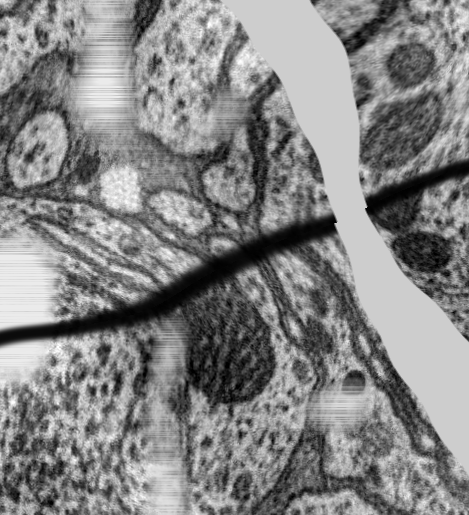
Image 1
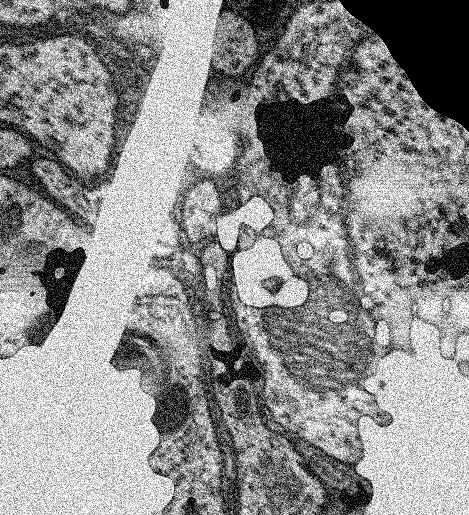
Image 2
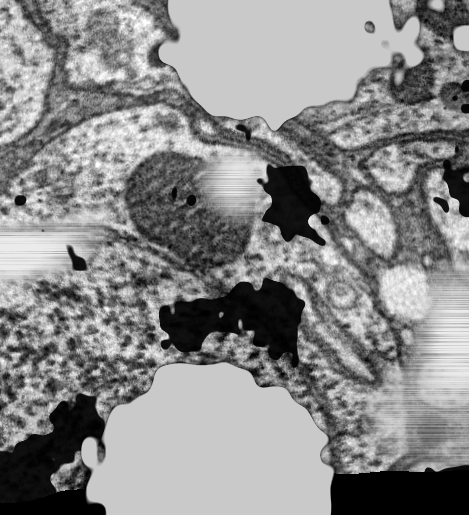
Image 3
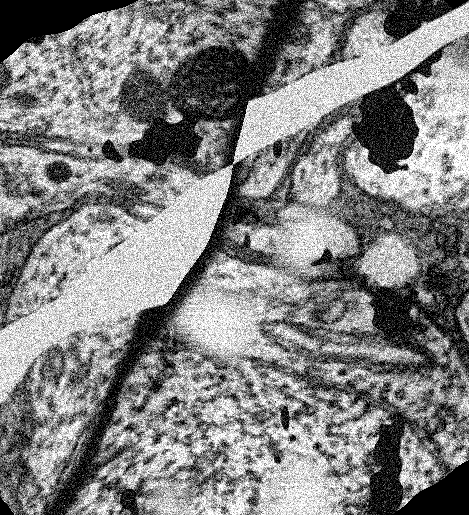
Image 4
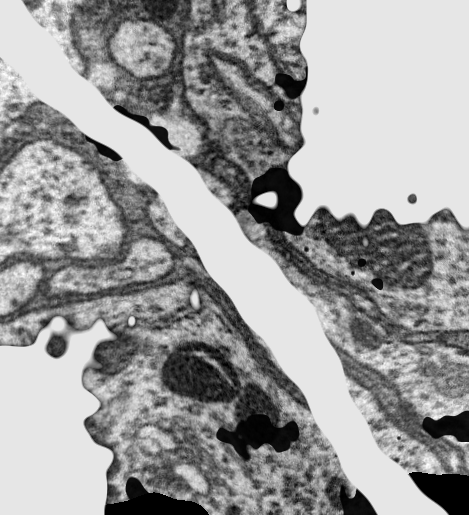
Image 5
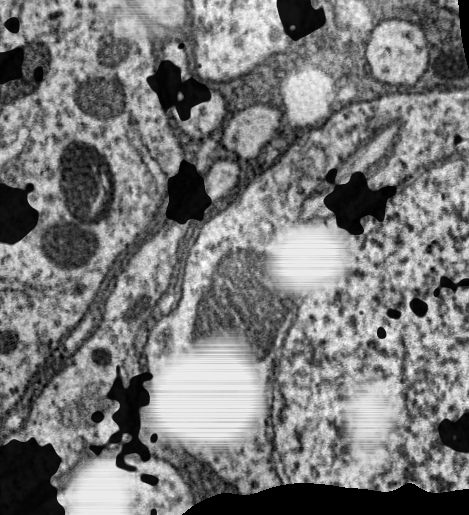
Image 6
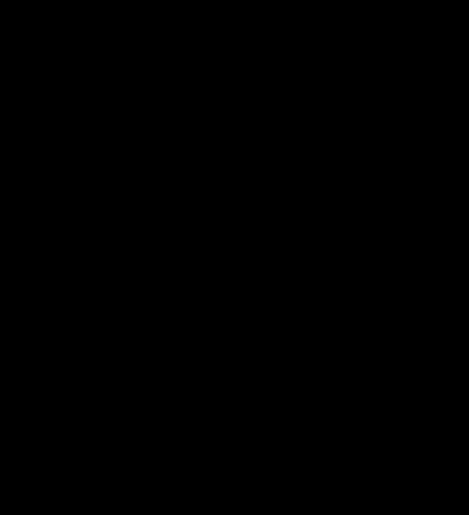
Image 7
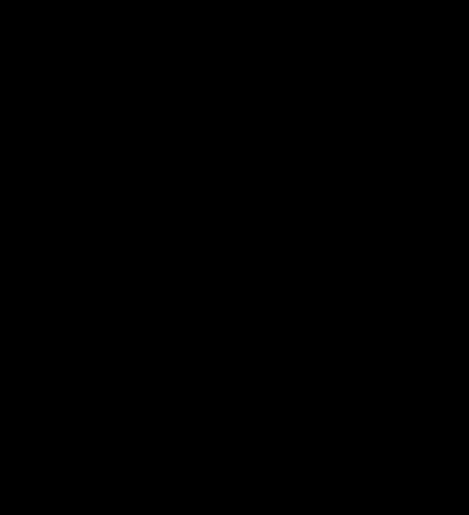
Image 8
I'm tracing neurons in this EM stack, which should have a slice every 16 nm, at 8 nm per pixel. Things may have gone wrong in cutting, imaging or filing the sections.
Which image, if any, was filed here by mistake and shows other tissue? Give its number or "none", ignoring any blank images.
none

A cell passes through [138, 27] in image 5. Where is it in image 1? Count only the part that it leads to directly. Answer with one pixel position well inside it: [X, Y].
[36, 154]

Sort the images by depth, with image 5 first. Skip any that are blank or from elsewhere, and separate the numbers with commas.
5, 2, 6, 3, 4, 1

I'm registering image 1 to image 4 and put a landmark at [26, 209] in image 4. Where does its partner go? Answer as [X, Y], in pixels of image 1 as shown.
[330, 429]

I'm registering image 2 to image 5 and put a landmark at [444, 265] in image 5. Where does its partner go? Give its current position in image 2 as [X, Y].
[360, 396]

